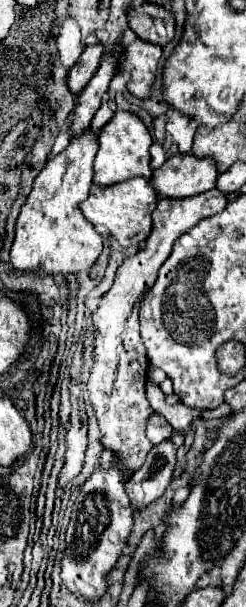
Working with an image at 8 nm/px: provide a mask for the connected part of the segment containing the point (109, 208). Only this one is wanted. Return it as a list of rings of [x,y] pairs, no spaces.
[[[132,178],[132,180],[124,180],[120,184],[112,184],[108,188],[100,188],[98,184],[92,184],[90,194],[84,202],[80,202],[80,210],[86,216],[88,222],[92,224],[102,224],[108,228],[110,236],[118,240],[118,244],[122,248],[132,246],[140,246],[152,230],[152,210],[156,208],[156,192],[152,192],[154,188],[150,186],[150,182],[146,178]]]

